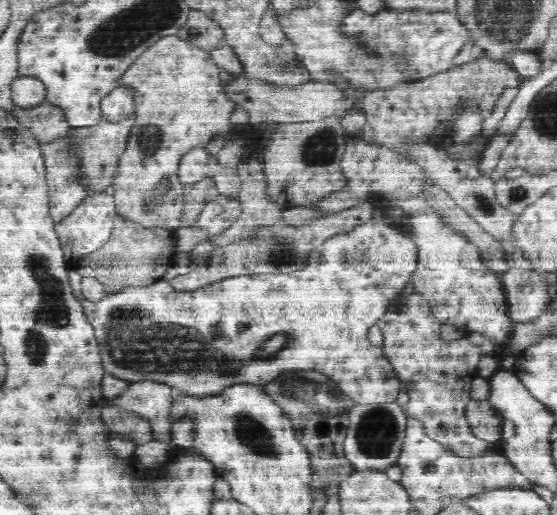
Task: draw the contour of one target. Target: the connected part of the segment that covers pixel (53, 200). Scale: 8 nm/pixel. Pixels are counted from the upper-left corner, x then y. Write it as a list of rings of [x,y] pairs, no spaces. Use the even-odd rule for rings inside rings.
[[[69,128],[56,139],[39,143],[39,153],[42,154],[42,163],[46,170],[49,214],[55,223],[62,221],[80,203],[96,192],[93,189],[94,181],[90,180],[89,175],[85,174],[84,159],[81,159],[81,155],[84,154],[84,150],[82,150],[84,142],[82,142],[82,136],[76,136],[80,135],[80,131],[81,128]]]

